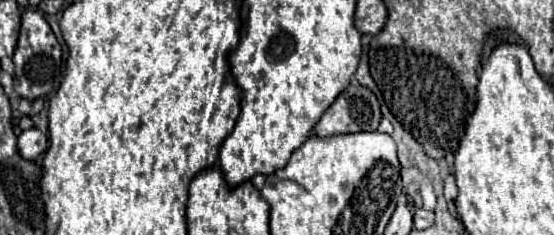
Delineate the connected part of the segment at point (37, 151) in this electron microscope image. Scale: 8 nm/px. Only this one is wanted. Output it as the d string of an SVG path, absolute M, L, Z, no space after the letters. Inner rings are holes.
M29 129L29 131L23 131L19 135L19 141L17 141L17 147L19 147L19 153L23 159L27 161L35 161L47 147L47 137L37 129Z

